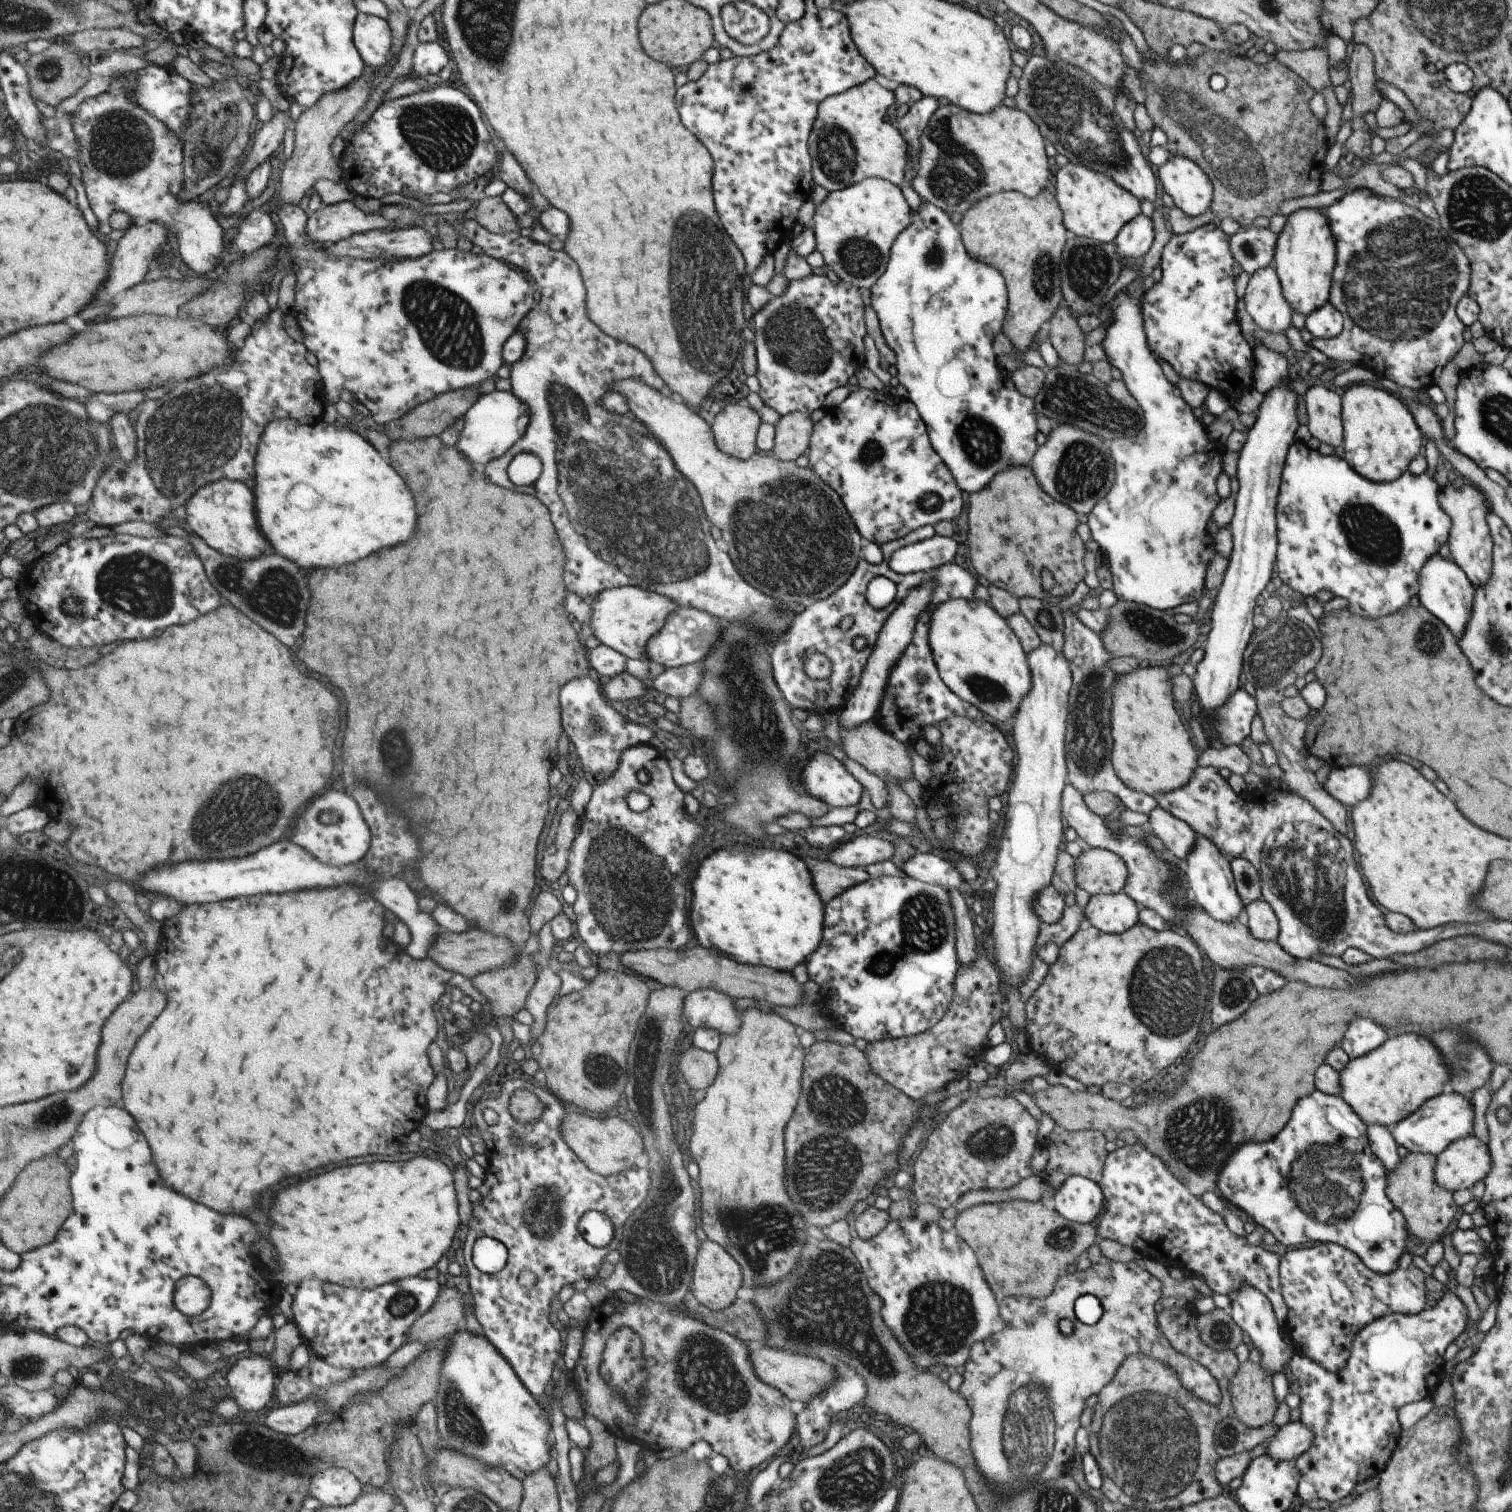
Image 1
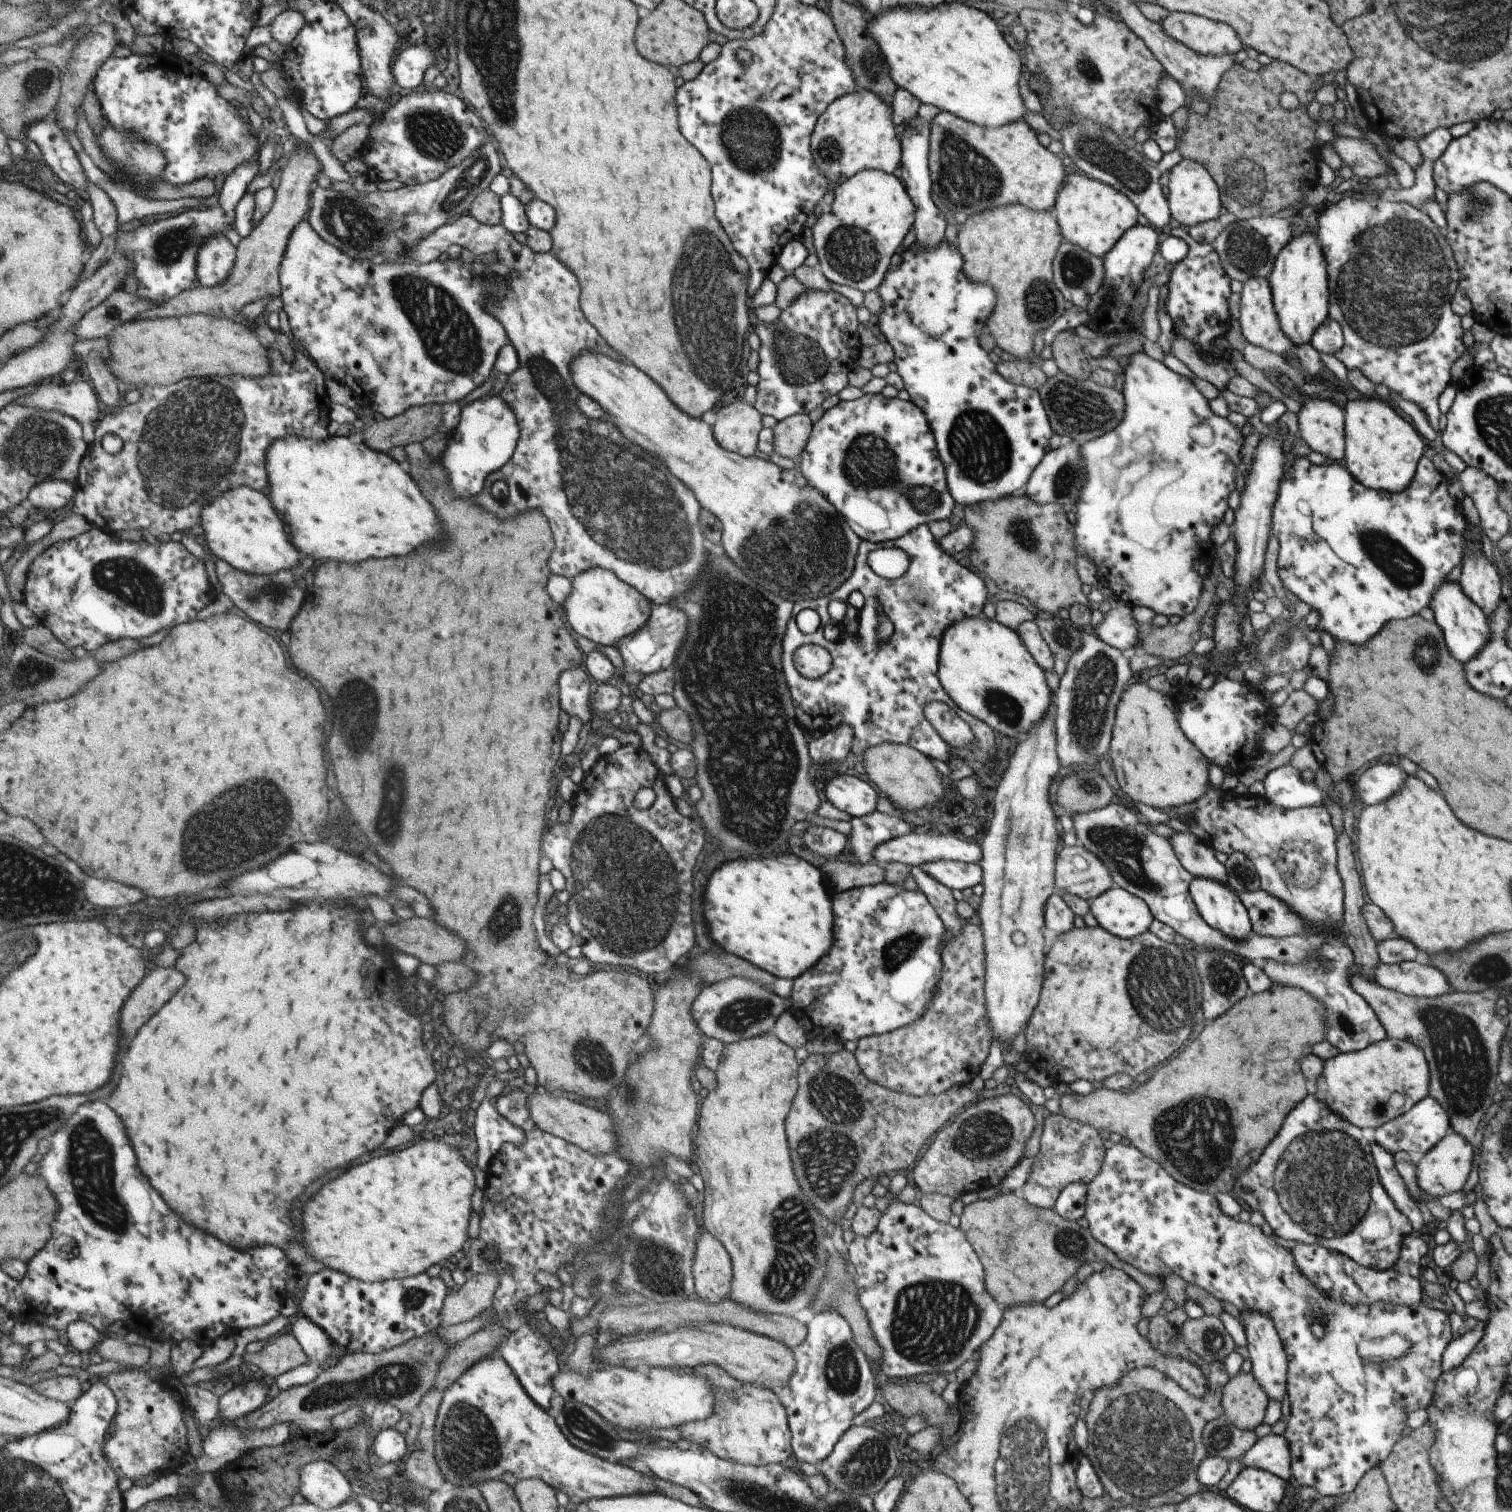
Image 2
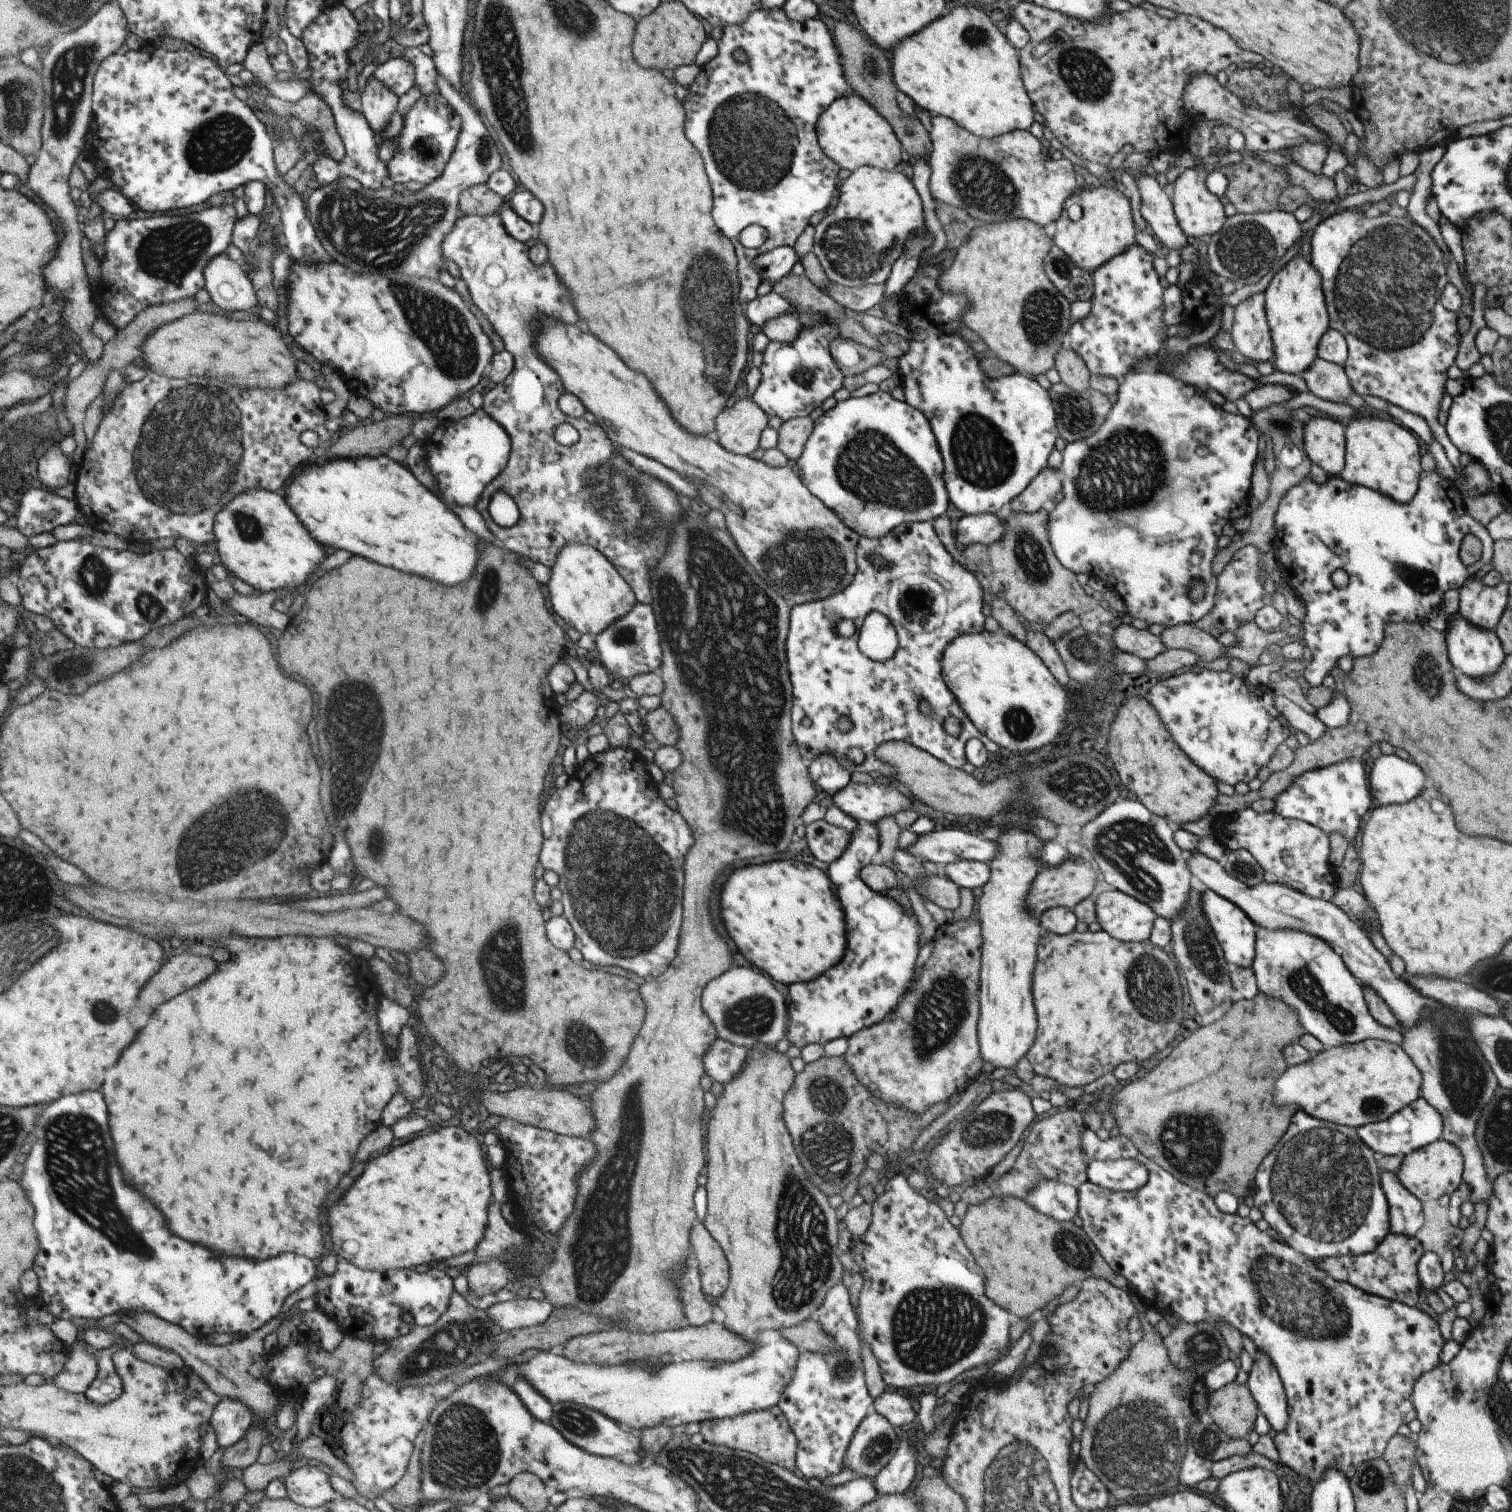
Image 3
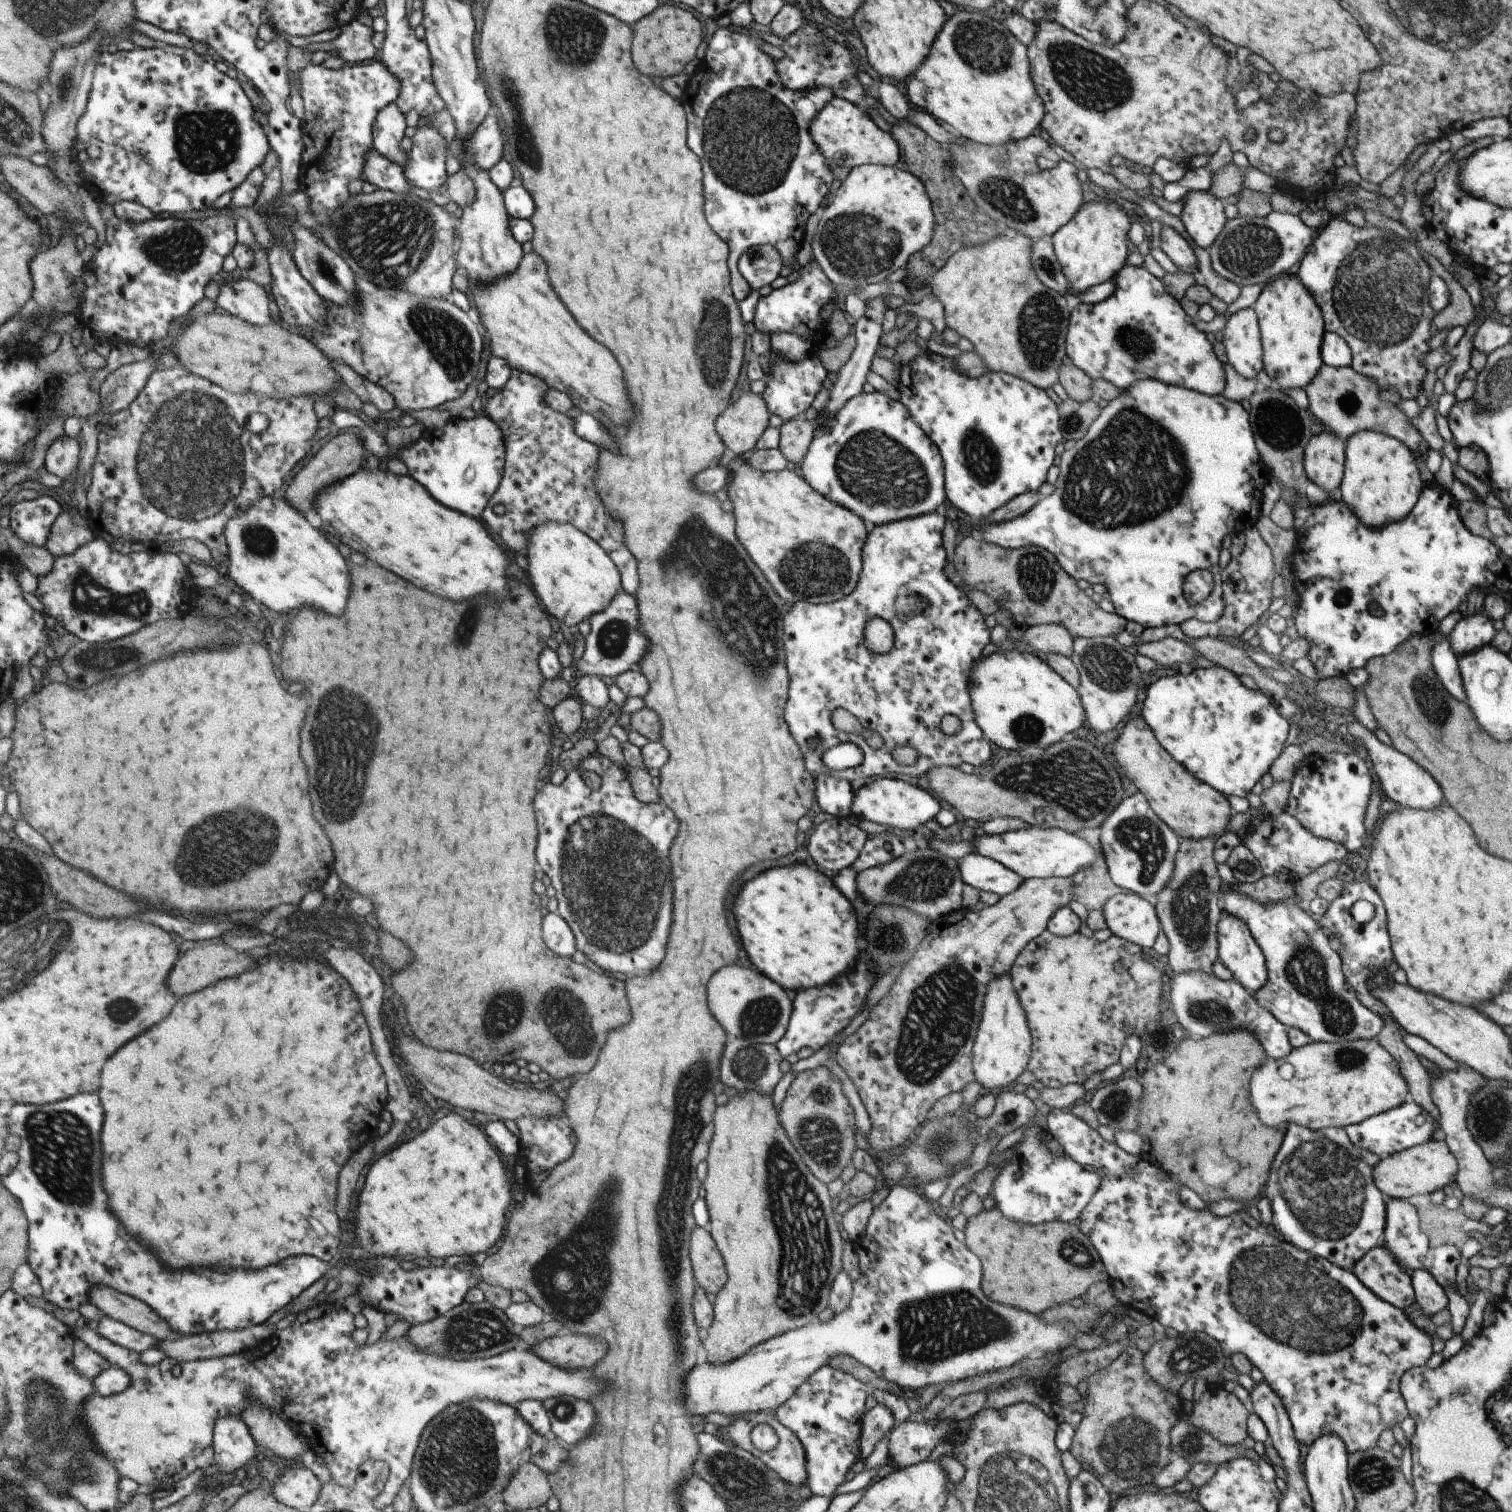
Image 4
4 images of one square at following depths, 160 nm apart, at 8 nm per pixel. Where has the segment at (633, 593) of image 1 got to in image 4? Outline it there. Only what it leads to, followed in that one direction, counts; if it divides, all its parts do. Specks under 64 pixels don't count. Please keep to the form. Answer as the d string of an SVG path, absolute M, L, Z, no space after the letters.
M547 521L534 529L529 537L528 550L525 552L529 564L528 574L532 586L536 588L543 600L547 612L561 620L565 626L577 625L598 614L622 590L621 574L610 555L595 541L569 523Z

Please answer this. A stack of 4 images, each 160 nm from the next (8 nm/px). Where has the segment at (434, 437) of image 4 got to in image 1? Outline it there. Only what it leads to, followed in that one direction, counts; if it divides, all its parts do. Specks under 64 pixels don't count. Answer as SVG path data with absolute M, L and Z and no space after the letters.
M494 390L483 394L464 417L465 430L463 438L459 440L459 450L465 452L469 460L475 460L479 464L487 464L497 456L501 458L526 435L531 415L530 406L511 390L508 392Z

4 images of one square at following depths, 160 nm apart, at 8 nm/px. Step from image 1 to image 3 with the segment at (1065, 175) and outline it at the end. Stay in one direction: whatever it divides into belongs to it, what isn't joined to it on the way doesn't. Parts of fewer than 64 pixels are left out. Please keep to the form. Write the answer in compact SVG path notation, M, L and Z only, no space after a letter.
M1081 184L1071 196L1063 201L1059 218L1055 221L1052 244L1059 247L1079 268L1091 273L1107 260L1136 243L1134 232L1129 198L1123 189L1106 188L1102 185L1095 188Z

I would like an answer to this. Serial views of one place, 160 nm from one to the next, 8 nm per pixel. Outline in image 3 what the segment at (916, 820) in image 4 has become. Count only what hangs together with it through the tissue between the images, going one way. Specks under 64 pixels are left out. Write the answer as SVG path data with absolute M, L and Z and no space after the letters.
M849 781L831 796L832 805L851 816L854 821L876 823L897 810L910 809L911 802L893 788L877 783L860 784Z

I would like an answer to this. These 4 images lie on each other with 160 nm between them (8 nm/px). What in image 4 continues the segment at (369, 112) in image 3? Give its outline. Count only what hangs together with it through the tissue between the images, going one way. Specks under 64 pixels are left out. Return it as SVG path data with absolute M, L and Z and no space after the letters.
M397 103L388 104L379 111L374 124L374 148L383 156L399 163L403 168L408 161L408 153L399 148L401 140L405 138L407 122L404 112Z

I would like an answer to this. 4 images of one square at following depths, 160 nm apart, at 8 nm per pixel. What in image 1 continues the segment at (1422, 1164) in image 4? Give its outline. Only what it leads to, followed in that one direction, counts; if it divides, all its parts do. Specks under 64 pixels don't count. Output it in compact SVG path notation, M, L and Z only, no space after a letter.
M1473 1134L1450 1142L1437 1156L1434 1181L1445 1190L1469 1190L1490 1171L1486 1144Z

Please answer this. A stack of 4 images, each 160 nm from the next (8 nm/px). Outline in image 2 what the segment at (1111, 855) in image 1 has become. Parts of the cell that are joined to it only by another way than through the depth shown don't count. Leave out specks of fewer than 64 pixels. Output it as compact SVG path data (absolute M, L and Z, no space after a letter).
M1083 845L1064 846L1056 854L1055 892L1078 896L1089 902L1111 886L1114 886L1113 879L1106 864Z

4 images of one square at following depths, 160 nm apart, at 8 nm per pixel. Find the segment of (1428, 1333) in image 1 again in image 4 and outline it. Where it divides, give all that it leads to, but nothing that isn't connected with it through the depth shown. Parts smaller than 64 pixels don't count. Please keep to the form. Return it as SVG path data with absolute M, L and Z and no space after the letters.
M1049 1109L1045 1118L1046 1133L1053 1137L1064 1150L1064 1154L1077 1164L1090 1164L1100 1174L1100 1185L1094 1195L1079 1213L1078 1229L1090 1240L1104 1266L1109 1284L1114 1291L1118 1305L1134 1308L1146 1314L1151 1320L1157 1320L1164 1327L1174 1328L1179 1335L1185 1331L1201 1331L1208 1334L1220 1344L1226 1357L1231 1353L1243 1355L1259 1369L1262 1379L1279 1397L1288 1419L1290 1420L1293 1436L1299 1444L1309 1447L1310 1444L1323 1435L1338 1436L1346 1448L1347 1454L1366 1451L1376 1446L1378 1436L1385 1430L1393 1428L1408 1417L1405 1401L1400 1392L1401 1375L1409 1369L1423 1367L1431 1352L1429 1334L1415 1327L1402 1310L1387 1304L1376 1297L1371 1291L1365 1291L1363 1284L1349 1271L1336 1267L1324 1258L1317 1258L1310 1252L1299 1250L1291 1243L1277 1240L1267 1231L1250 1228L1239 1213L1224 1217L1215 1216L1209 1209L1194 1211L1188 1209L1178 1197L1180 1183L1172 1179L1162 1167L1155 1166L1143 1159L1141 1155L1125 1153L1115 1143L1107 1142L1073 1113L1061 1112L1059 1109Z

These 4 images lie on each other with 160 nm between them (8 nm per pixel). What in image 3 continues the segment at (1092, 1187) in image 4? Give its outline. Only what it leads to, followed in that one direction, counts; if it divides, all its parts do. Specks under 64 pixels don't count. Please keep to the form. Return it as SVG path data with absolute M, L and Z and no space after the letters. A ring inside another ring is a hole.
M1110 1157L1107 1161L1090 1160L1086 1168L1088 1182L1114 1191L1134 1191L1145 1184L1147 1175L1146 1168L1141 1163L1122 1157ZM1045 1181L1033 1187L1023 1200L1056 1221L1069 1221L1078 1214L1077 1189L1071 1185Z

